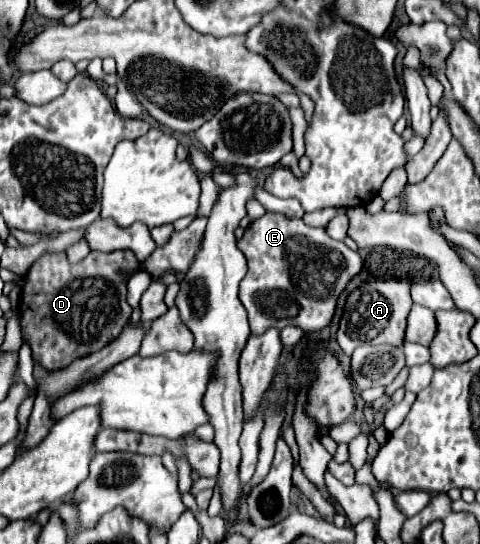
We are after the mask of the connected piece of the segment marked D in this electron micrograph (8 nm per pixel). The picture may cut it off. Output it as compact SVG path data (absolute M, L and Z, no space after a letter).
M91 251L79 263L69 263L67 253L43 253L23 277L23 305L19 305L21 319L21 337L29 343L33 359L39 361L47 371L57 371L67 367L75 359L91 355L111 343L131 319L131 305L127 303L127 283L119 279L119 271L137 273L137 257L131 251Z

